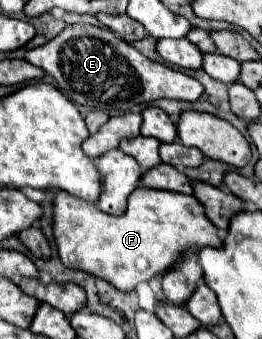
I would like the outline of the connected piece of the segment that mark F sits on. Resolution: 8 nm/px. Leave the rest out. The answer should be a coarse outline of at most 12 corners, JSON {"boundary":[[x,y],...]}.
{"boundary":[[55,194],[61,262],[121,292],[223,248],[195,196]]}

